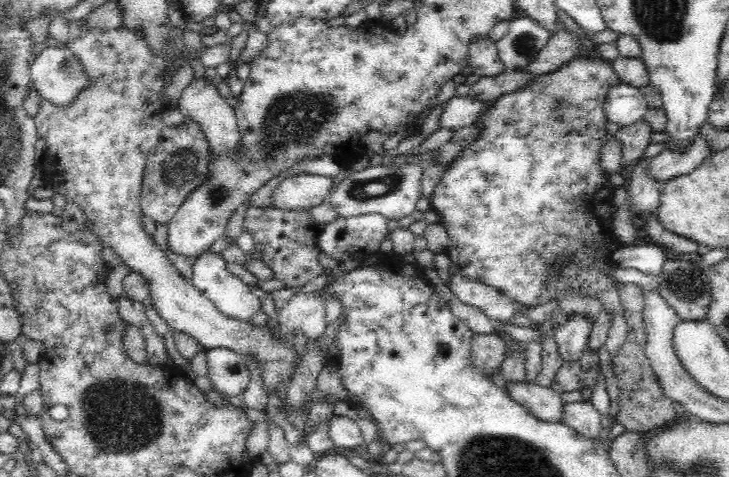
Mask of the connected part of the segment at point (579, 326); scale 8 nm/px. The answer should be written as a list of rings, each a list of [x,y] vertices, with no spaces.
[[[574,315],[562,319],[560,326],[552,331],[562,362],[581,359],[582,352],[587,348],[592,327],[590,317]]]

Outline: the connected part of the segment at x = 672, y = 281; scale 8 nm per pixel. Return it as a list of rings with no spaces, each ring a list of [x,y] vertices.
[[[686,257],[678,260],[668,259],[661,266],[657,280],[660,296],[667,300],[667,303],[676,311],[681,320],[706,321],[708,308],[712,302],[711,283],[699,264],[692,266],[692,261]]]

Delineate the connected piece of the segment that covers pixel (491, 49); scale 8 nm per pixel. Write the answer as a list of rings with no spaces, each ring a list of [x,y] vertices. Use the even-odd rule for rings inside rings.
[[[488,36],[473,39],[468,48],[468,64],[473,68],[473,74],[481,77],[494,77],[507,68],[500,60],[496,43]]]

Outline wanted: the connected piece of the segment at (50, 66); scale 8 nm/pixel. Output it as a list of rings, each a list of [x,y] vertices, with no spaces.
[[[44,49],[29,66],[32,86],[54,106],[70,106],[76,92],[88,88],[92,81],[81,72],[80,62],[70,50]]]

